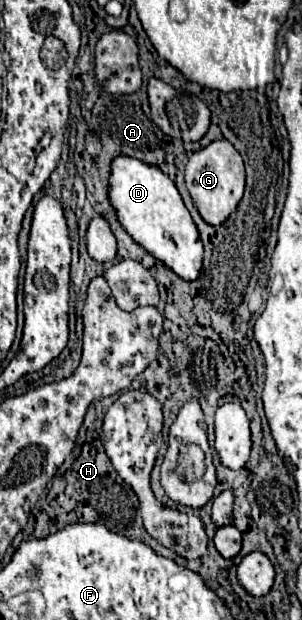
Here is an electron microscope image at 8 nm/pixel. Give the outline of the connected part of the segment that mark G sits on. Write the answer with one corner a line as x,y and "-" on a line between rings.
216,140
194,152
186,164
186,186
194,206
208,224
222,224
238,206
244,194
244,162
228,140

